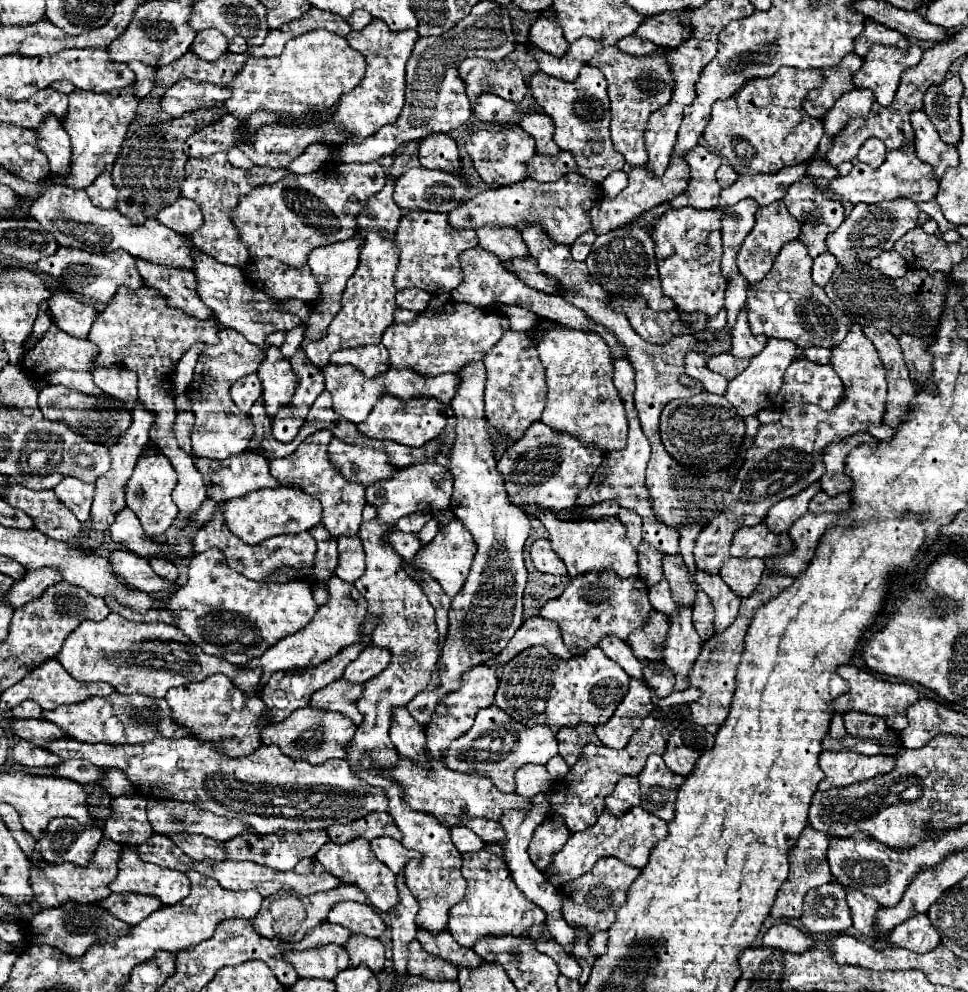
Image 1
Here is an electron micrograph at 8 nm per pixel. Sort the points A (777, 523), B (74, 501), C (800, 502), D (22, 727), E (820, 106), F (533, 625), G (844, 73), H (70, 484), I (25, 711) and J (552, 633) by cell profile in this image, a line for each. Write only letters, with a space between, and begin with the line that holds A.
A C
B H
D
E G
F J
I

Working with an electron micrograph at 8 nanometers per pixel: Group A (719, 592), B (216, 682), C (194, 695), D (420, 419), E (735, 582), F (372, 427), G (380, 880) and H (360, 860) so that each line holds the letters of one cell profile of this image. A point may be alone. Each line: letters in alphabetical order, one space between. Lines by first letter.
A
B C
D F
E
G H

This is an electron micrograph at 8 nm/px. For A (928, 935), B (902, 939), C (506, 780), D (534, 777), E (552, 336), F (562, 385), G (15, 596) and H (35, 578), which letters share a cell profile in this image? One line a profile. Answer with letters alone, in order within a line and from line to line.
A B
C
D
E F
G H

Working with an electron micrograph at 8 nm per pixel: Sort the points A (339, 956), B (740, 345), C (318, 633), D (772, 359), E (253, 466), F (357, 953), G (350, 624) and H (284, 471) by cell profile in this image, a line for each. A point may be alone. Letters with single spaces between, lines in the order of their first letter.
A
B
C G
D
E
F
H

